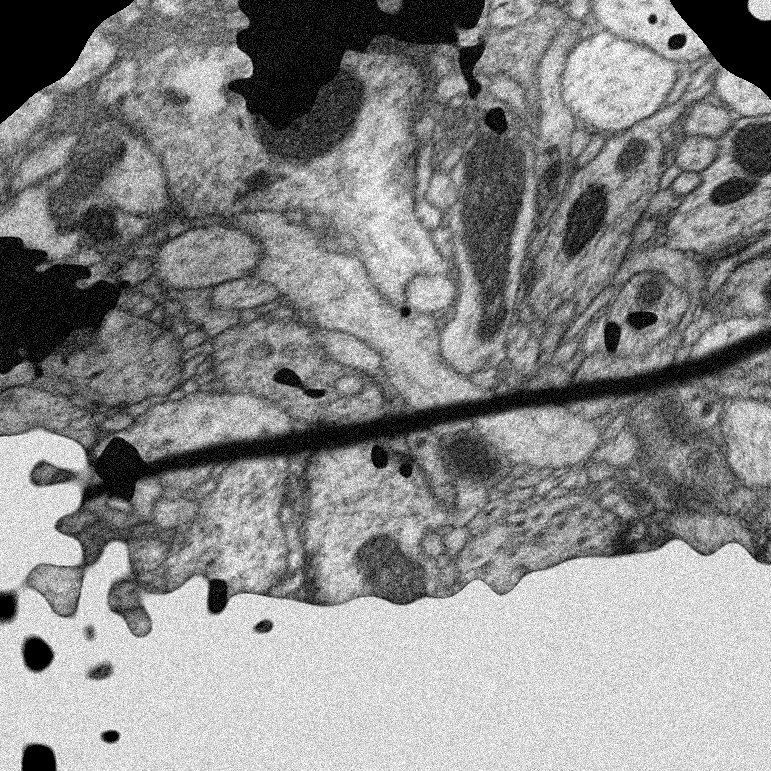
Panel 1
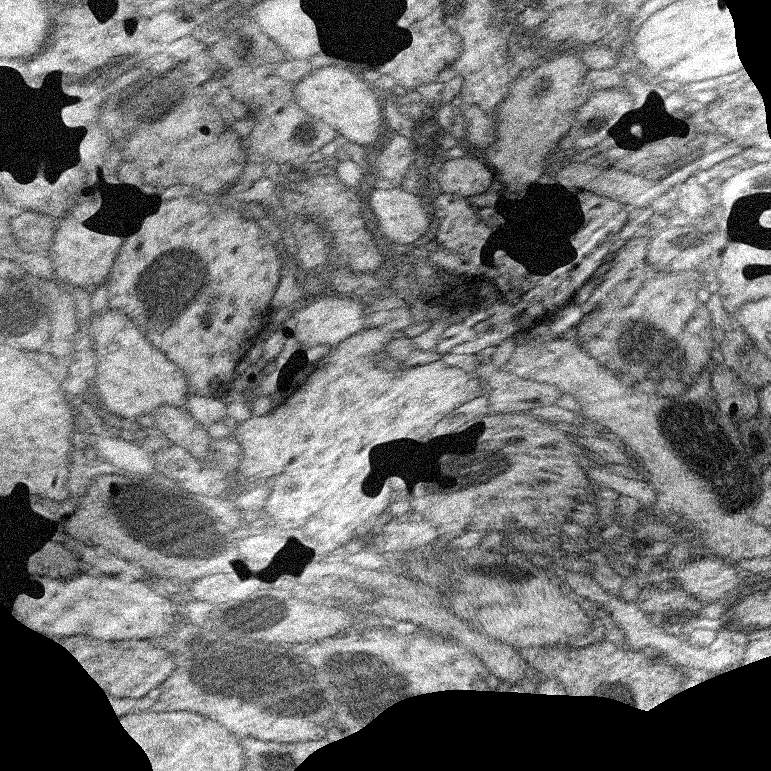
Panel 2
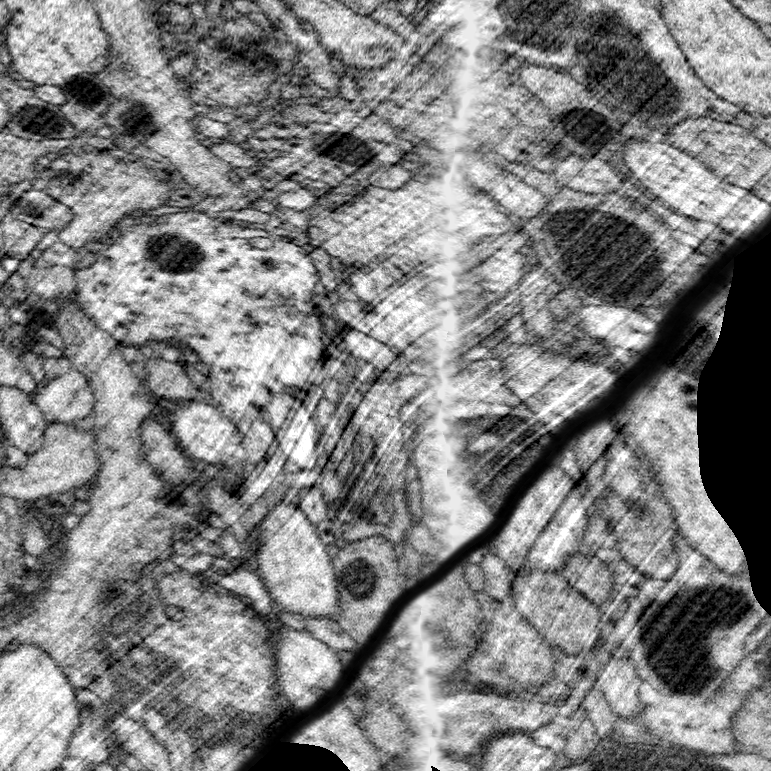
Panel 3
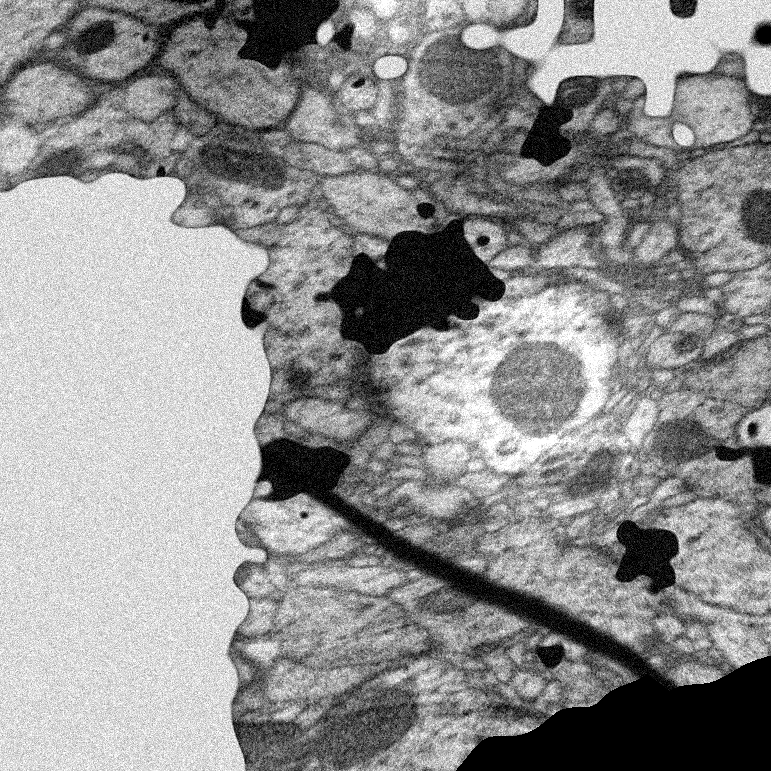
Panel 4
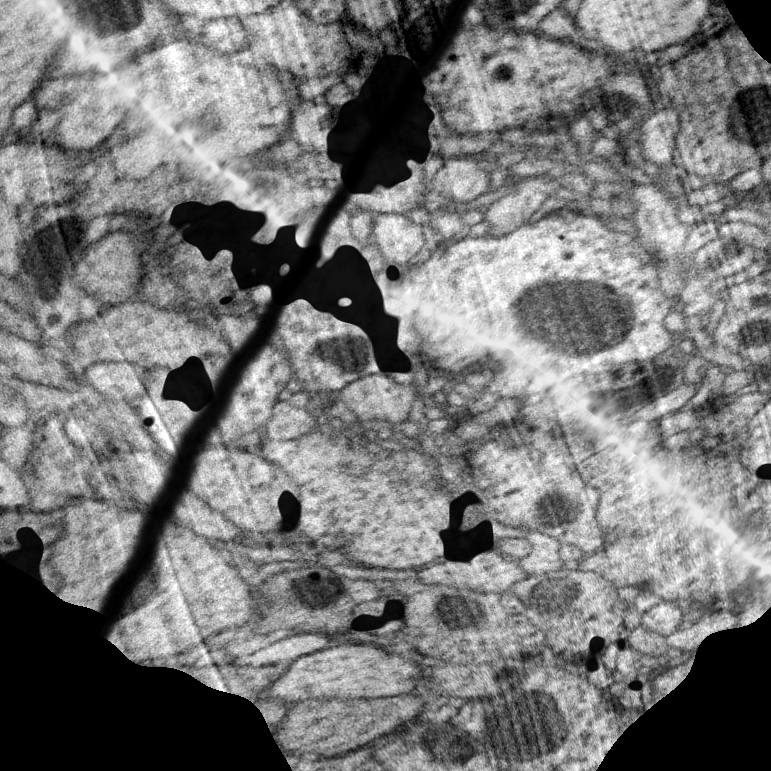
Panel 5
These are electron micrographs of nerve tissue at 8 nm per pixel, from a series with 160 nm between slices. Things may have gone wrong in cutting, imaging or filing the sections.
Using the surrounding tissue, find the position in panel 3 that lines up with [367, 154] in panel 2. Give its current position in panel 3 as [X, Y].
[308, 524]

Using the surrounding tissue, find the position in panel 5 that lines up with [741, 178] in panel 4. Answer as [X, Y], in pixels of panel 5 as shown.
[714, 72]

